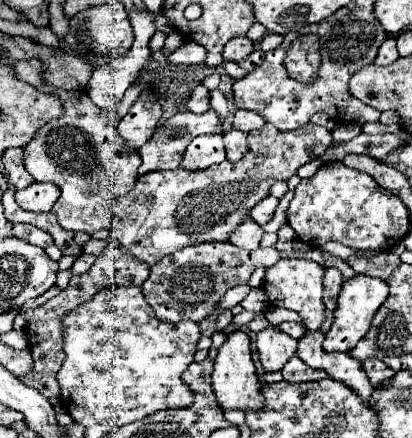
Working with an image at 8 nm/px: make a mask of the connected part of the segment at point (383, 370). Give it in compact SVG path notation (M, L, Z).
M375 358L369 360L369 362L365 362L365 364L361 364L361 366L367 372L367 376L373 382L373 386L377 386L377 388L385 386L385 382L389 382L395 376L395 372L385 362L375 360Z

